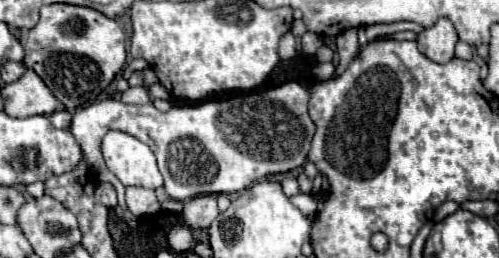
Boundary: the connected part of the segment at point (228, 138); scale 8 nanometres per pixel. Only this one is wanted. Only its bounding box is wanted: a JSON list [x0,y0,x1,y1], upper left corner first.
[72,82,314,200]

